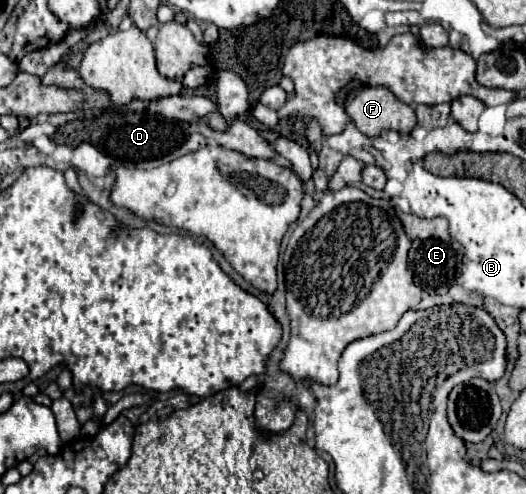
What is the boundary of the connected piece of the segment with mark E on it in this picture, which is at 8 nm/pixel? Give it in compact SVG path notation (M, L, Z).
M401 210L397 212L405 234L409 236L411 250L409 250L409 266L415 276L415 284L427 290L429 294L441 294L447 292L447 288L455 282L461 258L463 258L463 246L449 236L449 224L445 218L417 218L415 214L403 214Z

